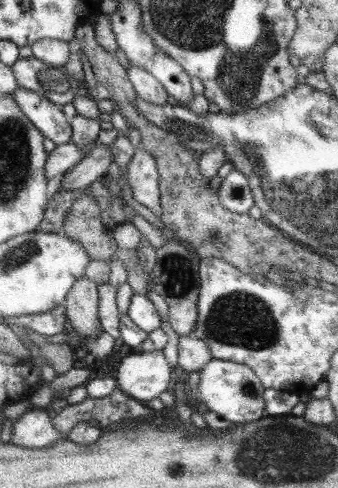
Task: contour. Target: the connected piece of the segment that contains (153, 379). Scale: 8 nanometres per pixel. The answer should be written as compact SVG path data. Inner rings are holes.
M155 350L124 357L114 377L124 394L146 402L156 397L167 397L174 372L162 351Z

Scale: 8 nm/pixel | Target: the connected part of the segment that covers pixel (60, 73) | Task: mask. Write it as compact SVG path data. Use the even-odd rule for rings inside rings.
M29 57L16 60L11 68L19 88L38 93L53 104L64 106L72 103L78 93L77 84L63 67L47 66L45 62Z

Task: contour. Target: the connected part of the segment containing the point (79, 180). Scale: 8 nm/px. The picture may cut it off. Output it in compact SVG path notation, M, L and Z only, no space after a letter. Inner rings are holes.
M98 141L95 147L80 161L73 166L62 182L56 194L62 191L84 191L92 183L100 180L107 173L108 166L113 161L109 146Z

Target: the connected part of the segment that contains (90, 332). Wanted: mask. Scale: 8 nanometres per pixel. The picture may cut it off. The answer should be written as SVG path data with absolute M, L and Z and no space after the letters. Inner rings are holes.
M84 276L75 282L64 302L67 323L81 338L95 338L101 334L99 320L99 292L94 281Z

